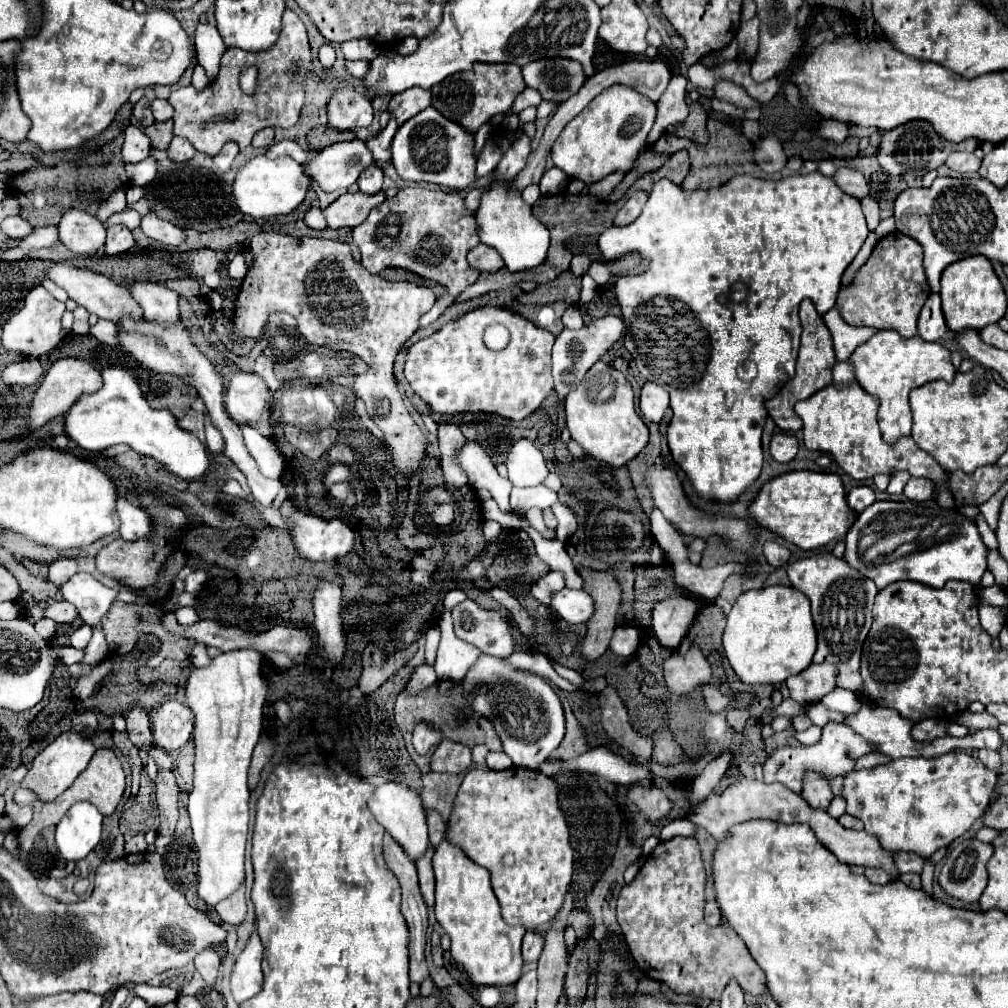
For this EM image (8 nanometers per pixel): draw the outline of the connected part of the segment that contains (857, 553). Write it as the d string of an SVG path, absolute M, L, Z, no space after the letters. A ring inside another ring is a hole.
M874 501L858 513L854 527L846 535L844 559L862 575L874 579L878 589L902 579L918 581L930 587L944 587L946 581L958 579L978 585L986 571L988 547L984 545L978 525L956 509L944 509L924 503ZM864 533L876 533L876 541L862 553L858 543Z

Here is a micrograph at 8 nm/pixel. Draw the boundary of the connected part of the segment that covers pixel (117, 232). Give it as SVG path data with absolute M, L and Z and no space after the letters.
M112 225L108 227L108 239L106 239L106 255L116 255L122 251L128 251L135 246L134 237L128 227L124 225Z

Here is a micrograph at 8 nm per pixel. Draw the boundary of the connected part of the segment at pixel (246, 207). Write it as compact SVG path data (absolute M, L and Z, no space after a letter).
M260 155L250 159L244 167L238 169L232 185L232 195L240 213L258 219L258 217L286 215L294 211L304 201L308 189L310 189L310 179L304 175L302 165L298 165L294 159L290 157L266 159L264 155Z

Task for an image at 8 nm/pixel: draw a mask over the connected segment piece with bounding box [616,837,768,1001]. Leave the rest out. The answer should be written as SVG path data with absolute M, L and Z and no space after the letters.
M674 837L650 853L632 883L618 897L618 923L638 967L652 979L666 983L676 993L720 999L730 979L736 979L752 997L768 993L766 975L730 927L708 927L702 919L706 875L694 837Z

